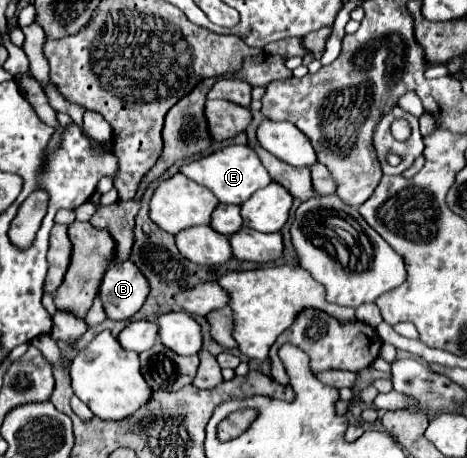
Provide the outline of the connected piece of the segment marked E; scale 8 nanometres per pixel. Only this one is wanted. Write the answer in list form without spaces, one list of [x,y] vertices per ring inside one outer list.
[[[225,146],[223,150],[217,150],[209,156],[185,162],[179,168],[179,172],[185,174],[189,180],[209,188],[217,196],[217,200],[224,204],[241,204],[253,192],[257,192],[259,188],[265,188],[271,182],[267,170],[263,168],[257,154],[249,146]]]

